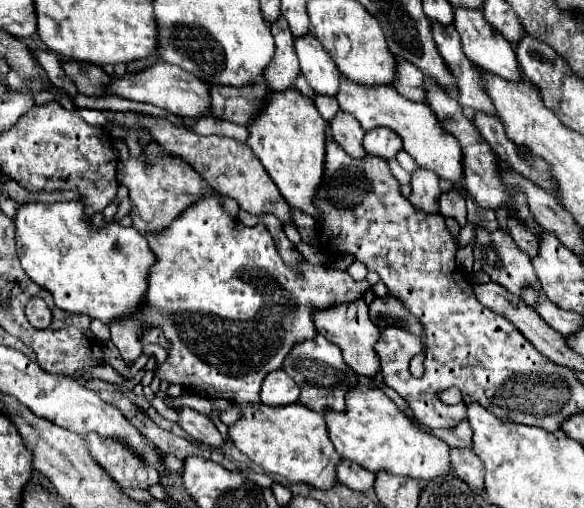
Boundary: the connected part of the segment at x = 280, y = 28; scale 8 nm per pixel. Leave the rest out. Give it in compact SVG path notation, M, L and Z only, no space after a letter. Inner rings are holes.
M279 17L277 23L271 25L271 33L275 37L275 57L265 69L265 79L269 81L269 87L273 91L287 91L295 87L295 79L299 75L299 61L295 55L293 41L295 37L291 35L289 23Z

